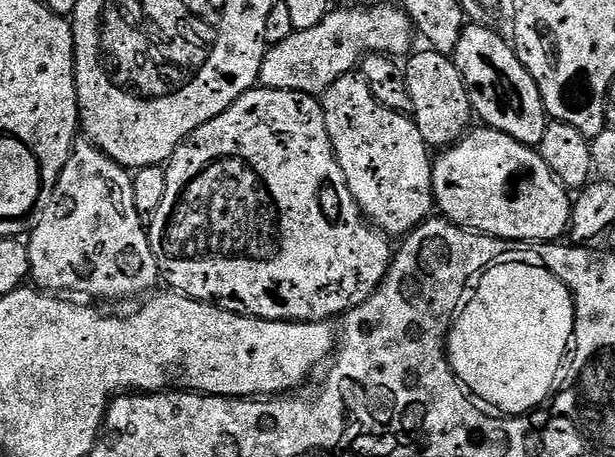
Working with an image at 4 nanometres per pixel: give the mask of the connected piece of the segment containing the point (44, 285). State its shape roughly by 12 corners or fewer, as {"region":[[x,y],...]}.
{"region":[[74,144],[27,244],[42,291],[159,281],[130,170]]}

